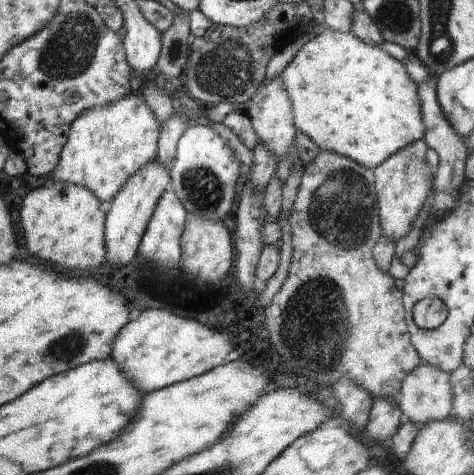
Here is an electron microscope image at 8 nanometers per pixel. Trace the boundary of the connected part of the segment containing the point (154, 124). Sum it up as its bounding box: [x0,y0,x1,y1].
[50,94,161,206]

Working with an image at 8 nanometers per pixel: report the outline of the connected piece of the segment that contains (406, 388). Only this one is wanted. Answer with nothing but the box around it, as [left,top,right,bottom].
[396,361,453,428]

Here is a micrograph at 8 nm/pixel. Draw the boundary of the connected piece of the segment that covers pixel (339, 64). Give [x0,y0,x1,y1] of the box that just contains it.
[279,28,424,171]

